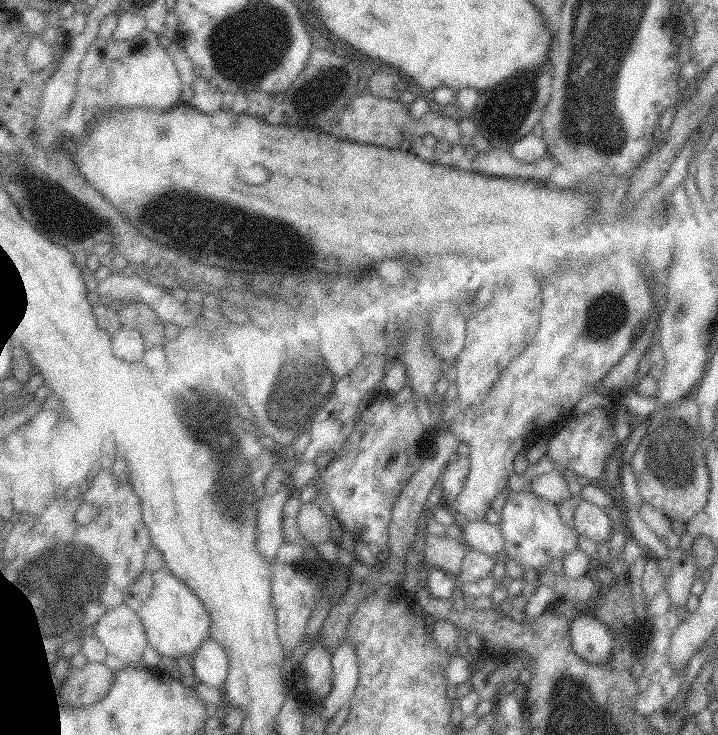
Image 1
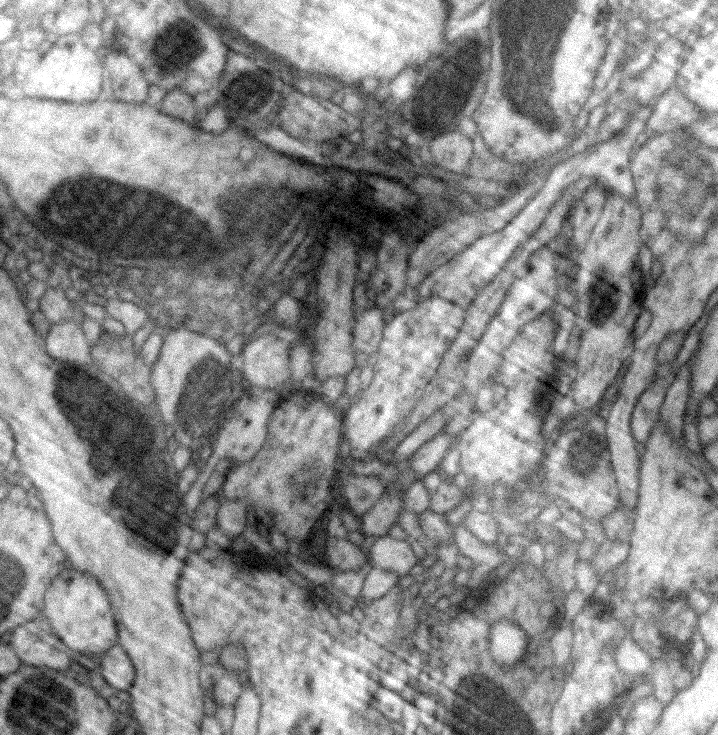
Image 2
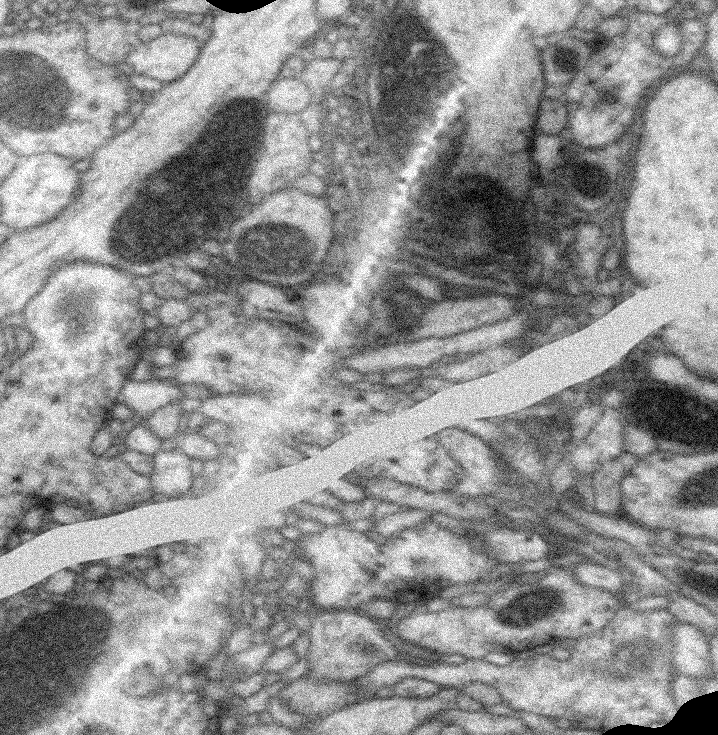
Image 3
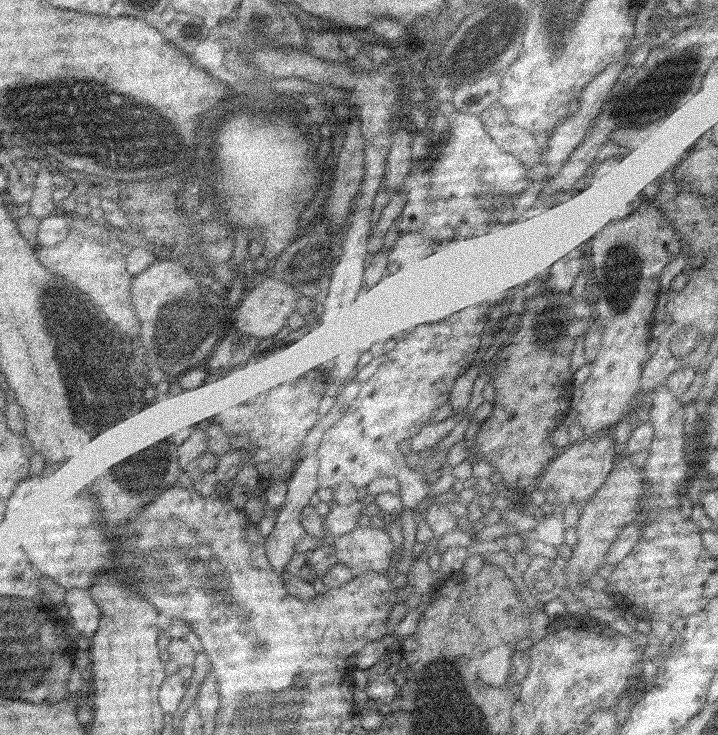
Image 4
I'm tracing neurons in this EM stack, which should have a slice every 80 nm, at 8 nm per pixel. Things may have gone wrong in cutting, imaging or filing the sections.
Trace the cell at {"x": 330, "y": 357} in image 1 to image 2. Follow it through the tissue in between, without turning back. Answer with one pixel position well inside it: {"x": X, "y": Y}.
{"x": 266, "y": 362}

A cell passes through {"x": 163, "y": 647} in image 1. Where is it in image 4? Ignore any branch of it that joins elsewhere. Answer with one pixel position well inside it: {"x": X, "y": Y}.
{"x": 285, "y": 710}

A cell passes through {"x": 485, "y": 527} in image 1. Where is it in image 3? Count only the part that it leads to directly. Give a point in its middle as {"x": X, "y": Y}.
{"x": 172, "y": 473}

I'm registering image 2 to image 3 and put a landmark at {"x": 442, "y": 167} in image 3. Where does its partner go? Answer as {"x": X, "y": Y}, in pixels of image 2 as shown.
{"x": 191, "y": 225}

